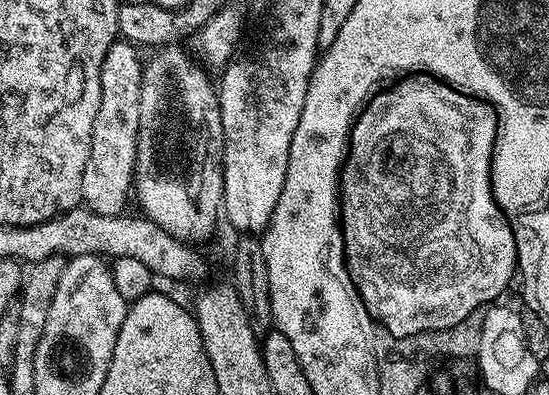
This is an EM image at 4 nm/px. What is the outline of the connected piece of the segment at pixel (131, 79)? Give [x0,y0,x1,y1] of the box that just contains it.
[81,41,145,215]

